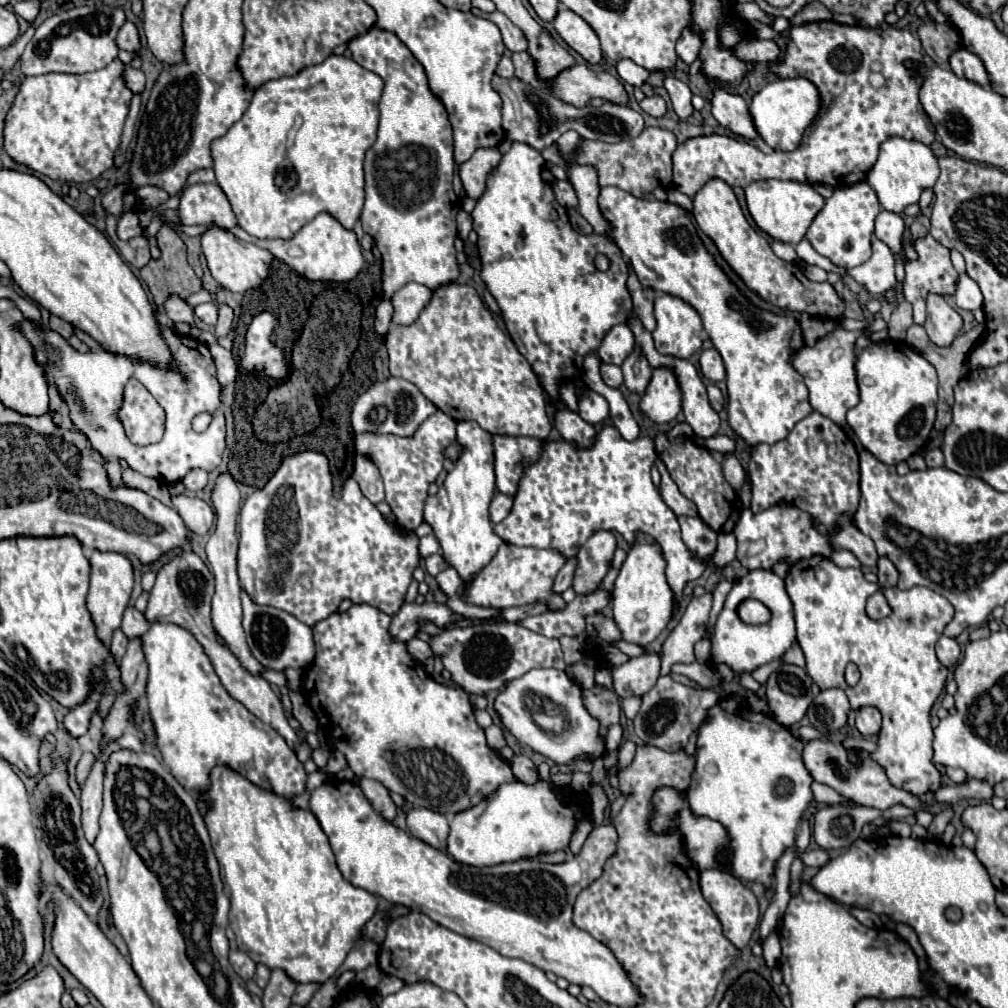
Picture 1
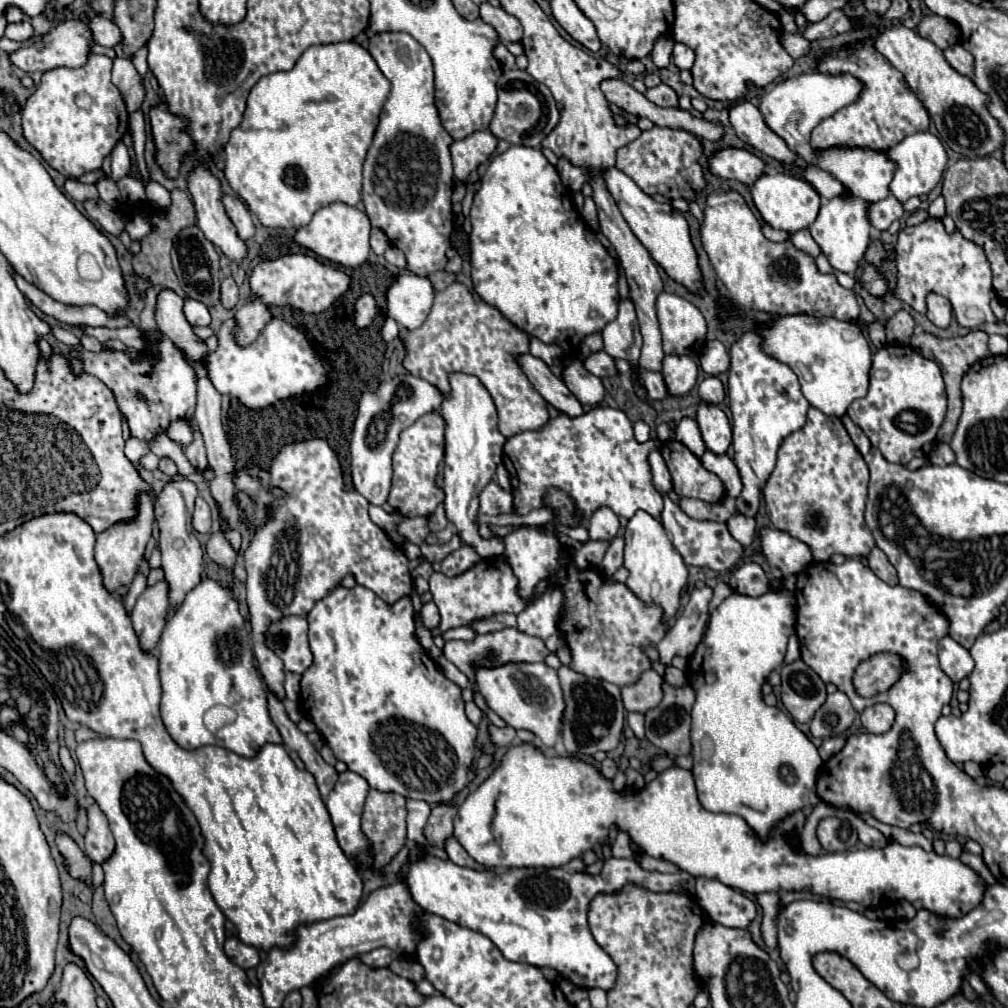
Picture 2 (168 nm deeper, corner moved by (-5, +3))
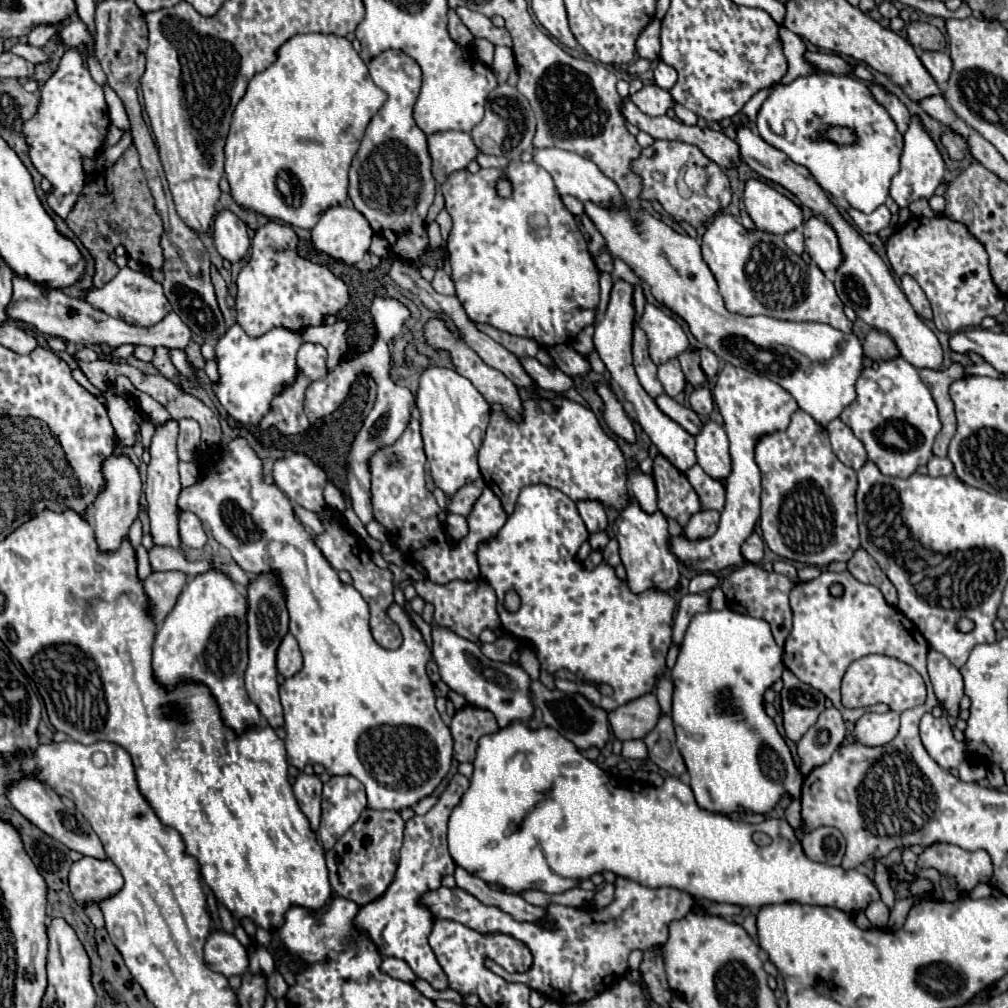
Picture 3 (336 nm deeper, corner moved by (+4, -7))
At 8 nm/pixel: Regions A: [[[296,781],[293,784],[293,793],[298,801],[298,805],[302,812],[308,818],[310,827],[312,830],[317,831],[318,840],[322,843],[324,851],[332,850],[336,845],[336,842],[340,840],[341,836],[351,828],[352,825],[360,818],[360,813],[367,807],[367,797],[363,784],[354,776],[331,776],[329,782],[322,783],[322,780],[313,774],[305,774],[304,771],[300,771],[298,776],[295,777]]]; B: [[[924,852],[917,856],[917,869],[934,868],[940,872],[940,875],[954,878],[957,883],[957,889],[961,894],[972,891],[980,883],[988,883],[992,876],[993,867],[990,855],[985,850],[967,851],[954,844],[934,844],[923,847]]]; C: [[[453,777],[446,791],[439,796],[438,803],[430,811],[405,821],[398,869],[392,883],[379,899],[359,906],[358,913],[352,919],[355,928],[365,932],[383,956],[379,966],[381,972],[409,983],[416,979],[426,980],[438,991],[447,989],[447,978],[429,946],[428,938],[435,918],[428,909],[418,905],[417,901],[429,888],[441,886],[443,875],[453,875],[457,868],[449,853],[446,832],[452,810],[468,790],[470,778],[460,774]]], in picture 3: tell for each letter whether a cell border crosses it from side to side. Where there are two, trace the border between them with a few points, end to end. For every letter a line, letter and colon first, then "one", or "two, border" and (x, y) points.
A: two, border (323, 784), (321, 786), (321, 801), (319, 804), (320, 821), (317, 830)
B: one
C: two, border (383, 957), (392, 956), (401, 959), (417, 978)

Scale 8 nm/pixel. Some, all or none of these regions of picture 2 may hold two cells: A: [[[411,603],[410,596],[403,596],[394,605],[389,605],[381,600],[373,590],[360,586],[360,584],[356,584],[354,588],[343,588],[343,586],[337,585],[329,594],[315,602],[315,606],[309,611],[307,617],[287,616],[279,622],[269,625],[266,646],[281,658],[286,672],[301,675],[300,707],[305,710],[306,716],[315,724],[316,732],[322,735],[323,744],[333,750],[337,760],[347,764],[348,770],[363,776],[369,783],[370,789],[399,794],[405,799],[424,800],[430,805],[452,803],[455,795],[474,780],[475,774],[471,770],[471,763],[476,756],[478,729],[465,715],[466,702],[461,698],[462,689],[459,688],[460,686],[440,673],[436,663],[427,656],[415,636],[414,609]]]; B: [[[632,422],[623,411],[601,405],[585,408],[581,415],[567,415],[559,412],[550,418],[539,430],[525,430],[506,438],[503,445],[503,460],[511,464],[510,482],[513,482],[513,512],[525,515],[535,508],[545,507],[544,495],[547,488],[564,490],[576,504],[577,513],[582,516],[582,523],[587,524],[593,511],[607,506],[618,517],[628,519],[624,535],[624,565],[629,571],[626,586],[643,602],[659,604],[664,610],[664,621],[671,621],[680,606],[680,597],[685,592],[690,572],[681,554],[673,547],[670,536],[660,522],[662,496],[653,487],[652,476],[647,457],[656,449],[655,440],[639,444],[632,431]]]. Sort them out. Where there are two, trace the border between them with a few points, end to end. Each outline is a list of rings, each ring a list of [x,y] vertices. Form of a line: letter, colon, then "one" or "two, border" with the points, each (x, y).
A: two, border (306, 617), (308, 646), (312, 654), (312, 661), (302, 674)
B: two, border (628, 519), (639, 509), (644, 509), (659, 519)

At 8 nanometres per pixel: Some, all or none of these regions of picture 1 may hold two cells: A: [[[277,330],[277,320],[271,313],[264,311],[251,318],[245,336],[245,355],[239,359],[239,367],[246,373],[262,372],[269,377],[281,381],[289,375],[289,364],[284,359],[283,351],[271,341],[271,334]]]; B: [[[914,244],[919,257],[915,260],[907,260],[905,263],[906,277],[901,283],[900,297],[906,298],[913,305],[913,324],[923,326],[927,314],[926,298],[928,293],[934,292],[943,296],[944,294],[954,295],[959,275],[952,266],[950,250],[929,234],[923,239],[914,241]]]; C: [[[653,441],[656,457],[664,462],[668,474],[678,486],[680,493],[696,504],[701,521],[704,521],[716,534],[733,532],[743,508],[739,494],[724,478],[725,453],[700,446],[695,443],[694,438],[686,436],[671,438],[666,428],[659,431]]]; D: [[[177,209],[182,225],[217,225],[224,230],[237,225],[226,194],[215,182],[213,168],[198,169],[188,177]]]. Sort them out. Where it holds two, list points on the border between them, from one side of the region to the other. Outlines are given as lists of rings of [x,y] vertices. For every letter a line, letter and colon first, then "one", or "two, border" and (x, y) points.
A: one
B: one
C: one
D: two, border (214, 182), (195, 182), (186, 186)

